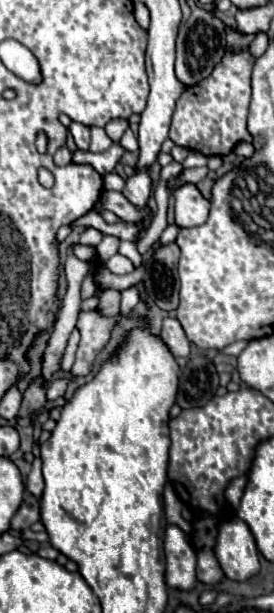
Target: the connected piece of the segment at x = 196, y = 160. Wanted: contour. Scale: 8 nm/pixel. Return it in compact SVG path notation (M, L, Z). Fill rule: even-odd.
M189 151L188 157L182 163L183 169L188 169L192 167L206 166L208 162L208 157L202 155L201 153L196 153L196 151Z

